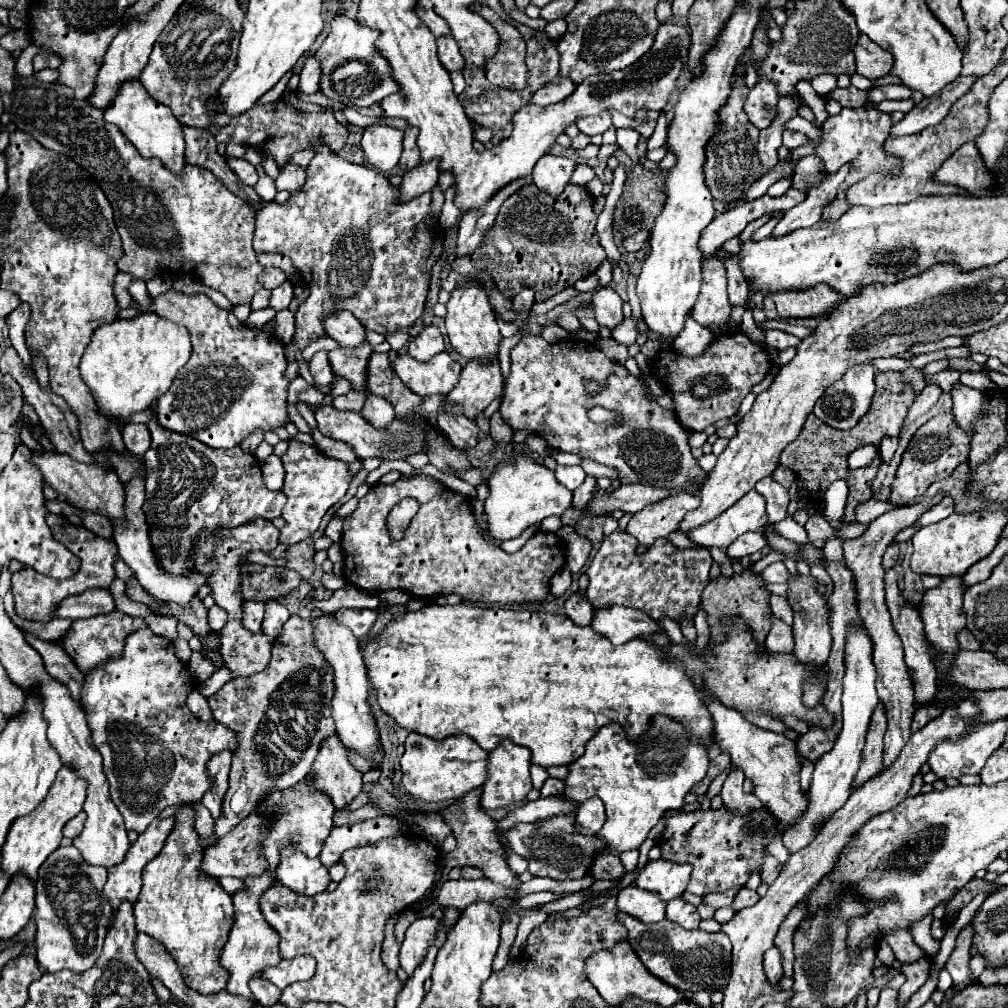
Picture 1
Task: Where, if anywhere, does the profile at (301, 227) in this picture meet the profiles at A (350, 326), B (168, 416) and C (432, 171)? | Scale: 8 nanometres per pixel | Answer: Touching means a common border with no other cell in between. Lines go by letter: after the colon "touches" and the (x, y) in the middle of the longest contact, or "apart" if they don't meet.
A: touches (341, 310)
B: touches (284, 354)
C: touches (410, 197)

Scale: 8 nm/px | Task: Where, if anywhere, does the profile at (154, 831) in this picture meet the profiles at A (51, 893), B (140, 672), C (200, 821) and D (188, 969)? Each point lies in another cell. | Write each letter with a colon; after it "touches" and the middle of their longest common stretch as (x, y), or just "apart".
A: touches (104, 893)
B: touches (149, 824)
C: apart
D: touches (153, 858)

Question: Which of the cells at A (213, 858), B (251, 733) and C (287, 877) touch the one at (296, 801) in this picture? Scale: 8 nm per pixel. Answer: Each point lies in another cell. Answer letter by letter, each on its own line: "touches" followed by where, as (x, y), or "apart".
A: touches (264, 822)
B: touches (277, 789)
C: touches (303, 852)

